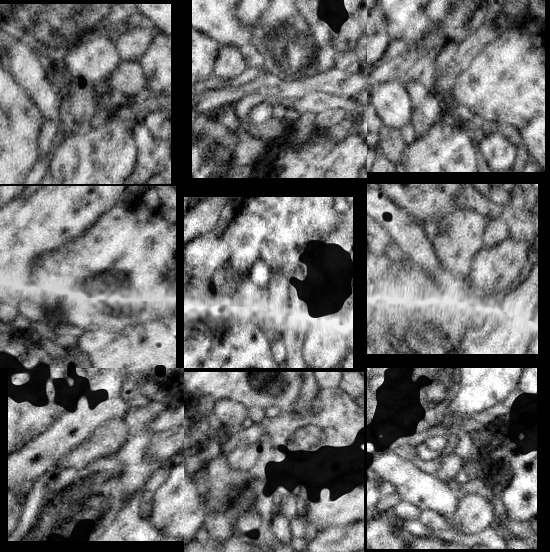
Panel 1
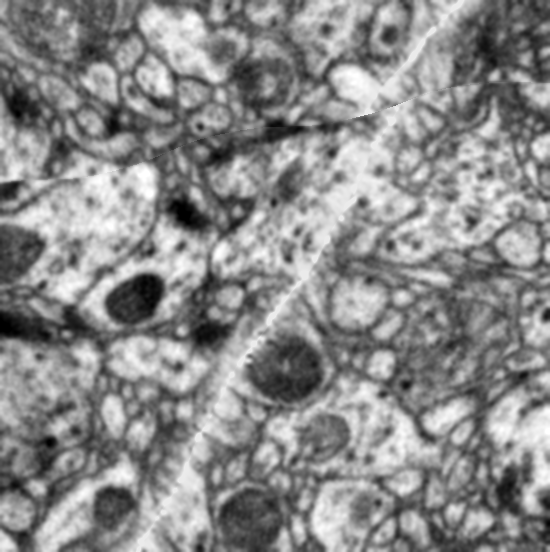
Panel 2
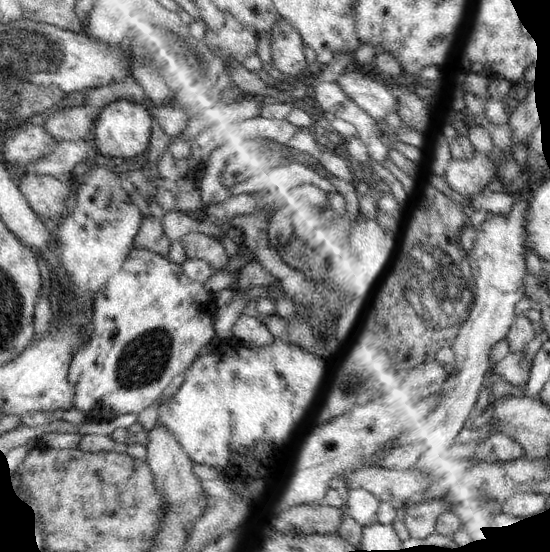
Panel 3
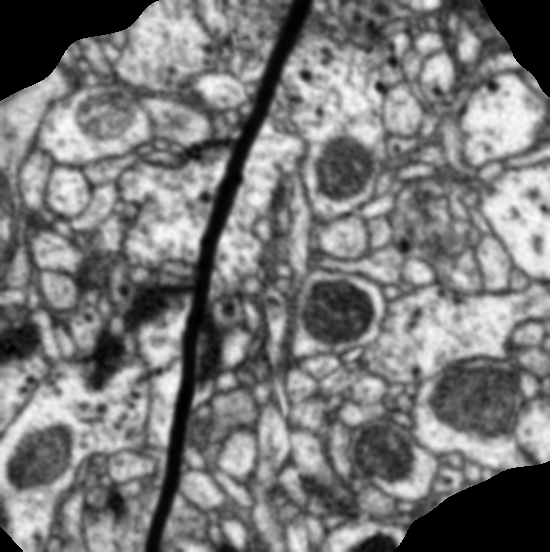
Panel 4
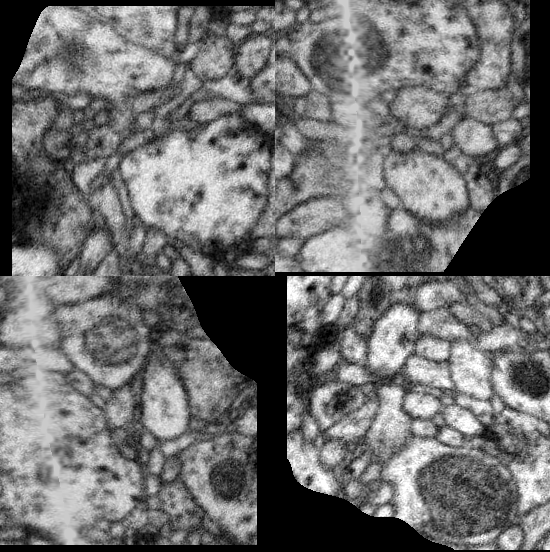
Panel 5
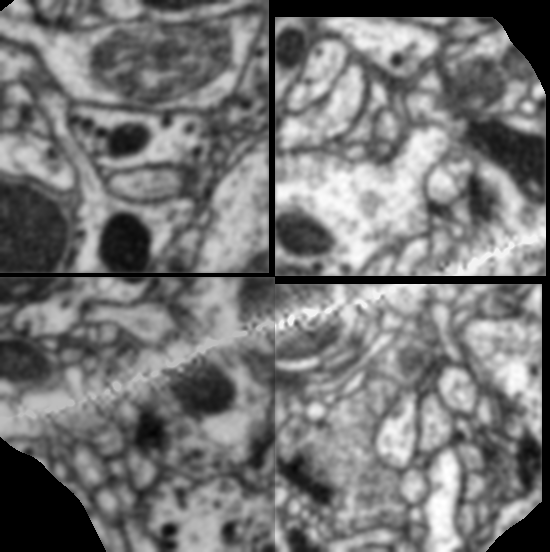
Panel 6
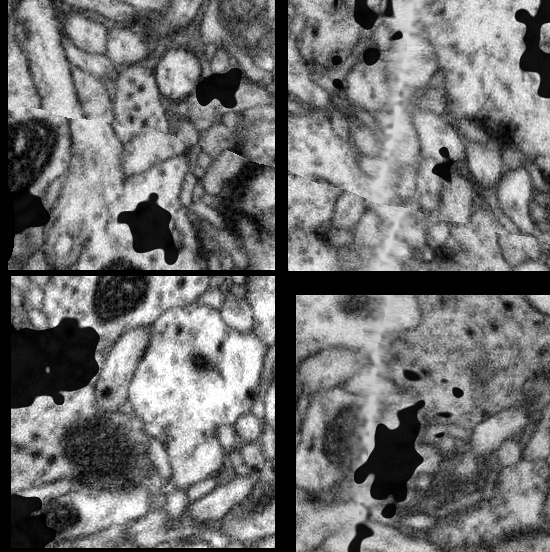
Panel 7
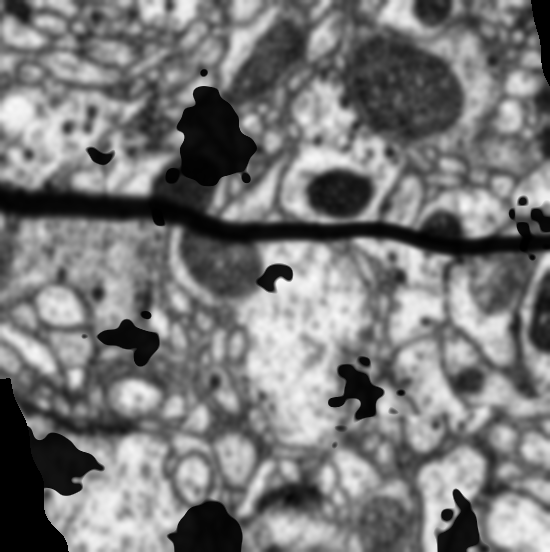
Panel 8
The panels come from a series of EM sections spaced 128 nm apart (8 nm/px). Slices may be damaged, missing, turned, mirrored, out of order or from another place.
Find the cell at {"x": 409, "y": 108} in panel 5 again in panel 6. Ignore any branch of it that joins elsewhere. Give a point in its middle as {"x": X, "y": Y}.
{"x": 436, "y": 420}

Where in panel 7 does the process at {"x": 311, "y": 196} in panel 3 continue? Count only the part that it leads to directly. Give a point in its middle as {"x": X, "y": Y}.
{"x": 349, "y": 210}

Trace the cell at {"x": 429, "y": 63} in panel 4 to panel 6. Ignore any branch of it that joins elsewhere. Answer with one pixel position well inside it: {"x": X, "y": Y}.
{"x": 395, "y": 445}

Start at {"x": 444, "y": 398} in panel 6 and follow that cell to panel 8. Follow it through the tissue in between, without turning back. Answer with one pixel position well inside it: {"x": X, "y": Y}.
{"x": 132, "y": 397}

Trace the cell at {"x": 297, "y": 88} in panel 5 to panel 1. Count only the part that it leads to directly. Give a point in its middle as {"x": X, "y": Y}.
{"x": 326, "y": 344}

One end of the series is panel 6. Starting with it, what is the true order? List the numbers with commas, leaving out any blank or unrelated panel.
6, 8, 7, 3, 1, 2, 4, 5

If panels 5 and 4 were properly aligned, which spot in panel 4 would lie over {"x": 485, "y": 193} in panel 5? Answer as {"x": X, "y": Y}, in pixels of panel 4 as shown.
{"x": 490, "y": 61}

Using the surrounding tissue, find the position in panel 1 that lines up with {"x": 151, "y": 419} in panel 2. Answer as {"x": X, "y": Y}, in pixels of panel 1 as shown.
{"x": 172, "y": 390}

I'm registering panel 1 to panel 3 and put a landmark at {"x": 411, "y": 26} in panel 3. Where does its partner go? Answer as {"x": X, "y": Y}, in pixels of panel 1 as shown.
{"x": 463, "y": 73}

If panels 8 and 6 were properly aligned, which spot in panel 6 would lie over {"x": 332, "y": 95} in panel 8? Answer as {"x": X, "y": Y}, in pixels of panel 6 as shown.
{"x": 49, "y": 304}

